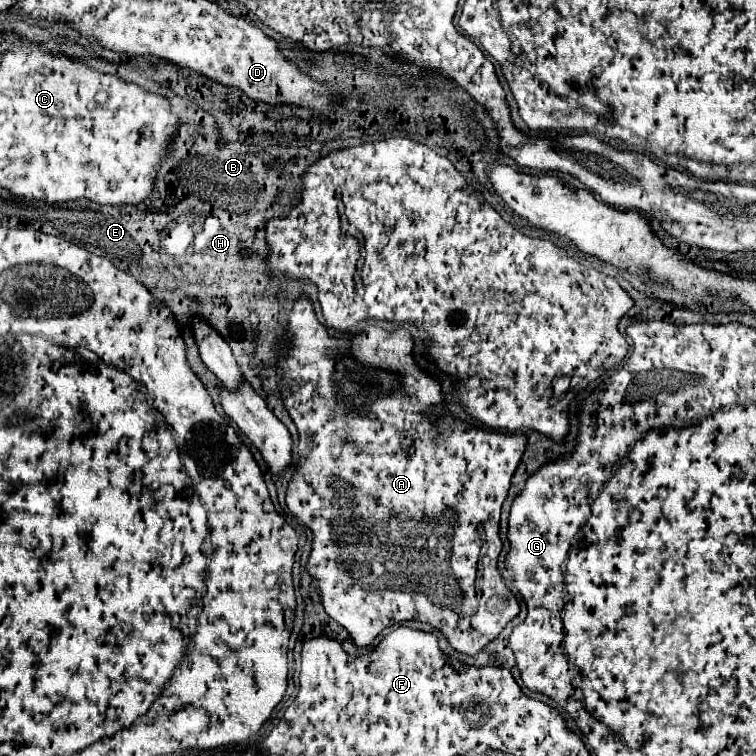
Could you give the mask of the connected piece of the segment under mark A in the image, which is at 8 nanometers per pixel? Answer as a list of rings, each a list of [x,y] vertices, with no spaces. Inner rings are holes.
[[[300,298],[296,304],[294,304],[294,310],[288,318],[288,334],[290,334],[290,342],[292,342],[292,350],[286,358],[286,362],[282,362],[280,366],[286,370],[286,376],[284,376],[284,406],[288,410],[288,414],[304,414],[300,416],[302,424],[306,424],[306,430],[312,430],[312,444],[310,448],[306,450],[306,454],[300,456],[300,462],[298,462],[298,472],[294,474],[290,486],[288,486],[288,494],[286,494],[286,504],[288,504],[288,510],[298,516],[314,534],[314,544],[312,544],[312,554],[308,558],[308,572],[318,580],[318,590],[320,590],[320,596],[322,596],[322,604],[324,604],[324,610],[326,614],[336,620],[338,624],[342,624],[348,634],[352,636],[354,644],[356,646],[368,646],[372,644],[372,640],[384,630],[384,628],[390,628],[394,624],[402,624],[402,622],[410,622],[410,620],[416,620],[416,622],[426,622],[434,628],[438,628],[450,642],[450,646],[462,654],[478,654],[488,642],[492,642],[502,630],[504,626],[514,620],[520,612],[520,606],[518,606],[518,600],[516,596],[502,584],[496,582],[496,558],[500,554],[500,548],[502,548],[502,542],[498,538],[498,524],[500,524],[500,508],[502,508],[502,502],[508,494],[508,488],[510,488],[510,478],[522,458],[522,452],[524,452],[524,446],[526,446],[526,438],[524,436],[508,436],[508,434],[500,434],[500,432],[486,432],[482,428],[476,428],[476,426],[468,426],[464,422],[454,422],[450,416],[446,418],[432,418],[428,420],[426,416],[422,414],[400,414],[400,402],[410,402],[414,404],[416,402],[416,386],[430,386],[430,376],[422,374],[420,368],[416,366],[414,362],[414,356],[412,356],[412,348],[414,348],[414,342],[412,342],[412,336],[406,332],[406,330],[384,330],[380,326],[364,326],[360,336],[352,338],[352,340],[334,340],[328,336],[326,328],[316,320],[314,316],[314,310],[312,310],[312,304],[308,302],[308,298]],[[338,352],[350,352],[352,356],[356,356],[356,360],[360,360],[362,364],[370,364],[374,368],[386,368],[386,370],[396,370],[404,376],[402,384],[404,388],[398,392],[398,394],[390,394],[390,396],[384,396],[384,398],[376,398],[376,402],[370,406],[368,412],[362,412],[362,414],[354,414],[354,412],[348,412],[346,406],[336,398],[336,392],[334,392],[334,386],[332,386],[332,370],[334,370],[334,354]],[[430,522],[438,522],[438,530],[434,530],[434,526],[430,526]],[[422,542],[428,542],[428,554],[426,558],[412,558],[410,554],[422,554]],[[420,582],[424,582],[426,590],[420,590]]]

